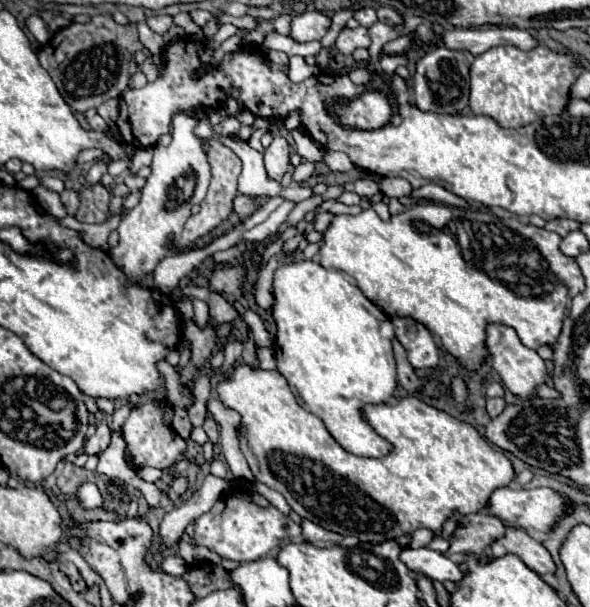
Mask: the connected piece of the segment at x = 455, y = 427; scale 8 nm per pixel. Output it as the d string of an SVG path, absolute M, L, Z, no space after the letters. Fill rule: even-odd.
M240 364L230 378L218 384L218 394L224 406L242 416L240 430L248 440L244 452L256 480L280 492L302 518L342 536L356 536L370 542L380 540L380 534L382 538L396 538L402 534L414 534L418 528L440 532L454 512L458 514L460 524L464 516L486 510L492 492L508 486L516 476L514 466L504 452L492 446L472 424L436 410L416 396L408 396L396 406L380 404L364 408L364 418L382 438L392 442L394 450L384 458L360 458L338 446L338 442L328 434L324 422L298 404L284 376L276 370L266 372Z

